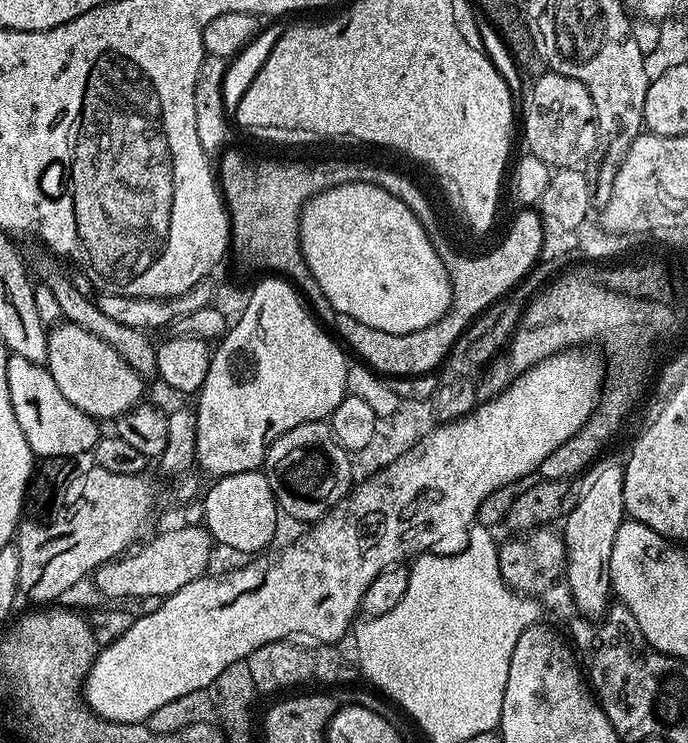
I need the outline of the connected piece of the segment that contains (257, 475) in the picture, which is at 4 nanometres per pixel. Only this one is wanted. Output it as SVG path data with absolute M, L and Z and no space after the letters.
M263 471L221 476L213 484L216 485L205 494L202 501L202 524L208 529L213 541L219 547L221 544L222 547L233 548L236 552L263 553L276 536L276 516L278 517L278 505Z

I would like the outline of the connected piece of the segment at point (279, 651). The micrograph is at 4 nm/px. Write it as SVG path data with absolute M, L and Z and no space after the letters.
M271 643L258 646L258 650L254 650L254 654L248 656L247 664L251 677L254 678L254 686L260 684L257 693L268 694L280 692L283 688L292 688L295 684L308 684L311 680L316 683L313 685L328 688L338 684L350 684L356 678L359 679L360 671L357 663L346 655L348 654L330 644L317 643L308 647L302 644Z

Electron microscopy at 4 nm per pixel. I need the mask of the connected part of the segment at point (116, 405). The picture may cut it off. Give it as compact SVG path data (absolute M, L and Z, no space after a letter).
M60 322L49 331L46 367L54 378L54 382L58 382L58 390L62 390L66 402L74 402L74 406L78 406L78 410L96 417L100 422L115 421L116 417L126 414L134 405L145 399L145 377L139 376L133 368L126 366L126 362L122 362L118 350L114 350L102 338L82 330L82 326Z

